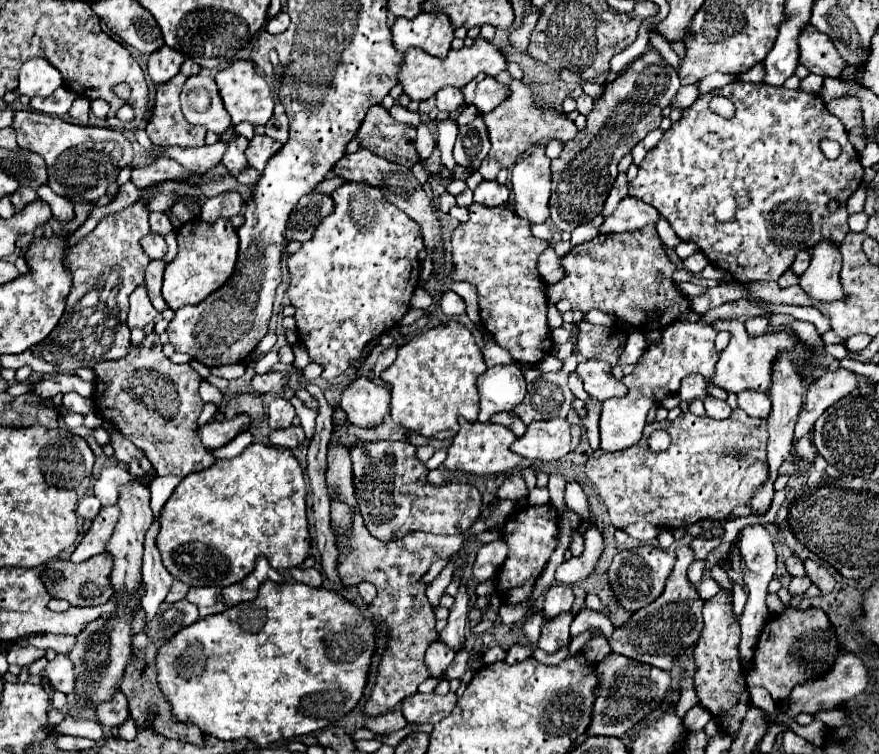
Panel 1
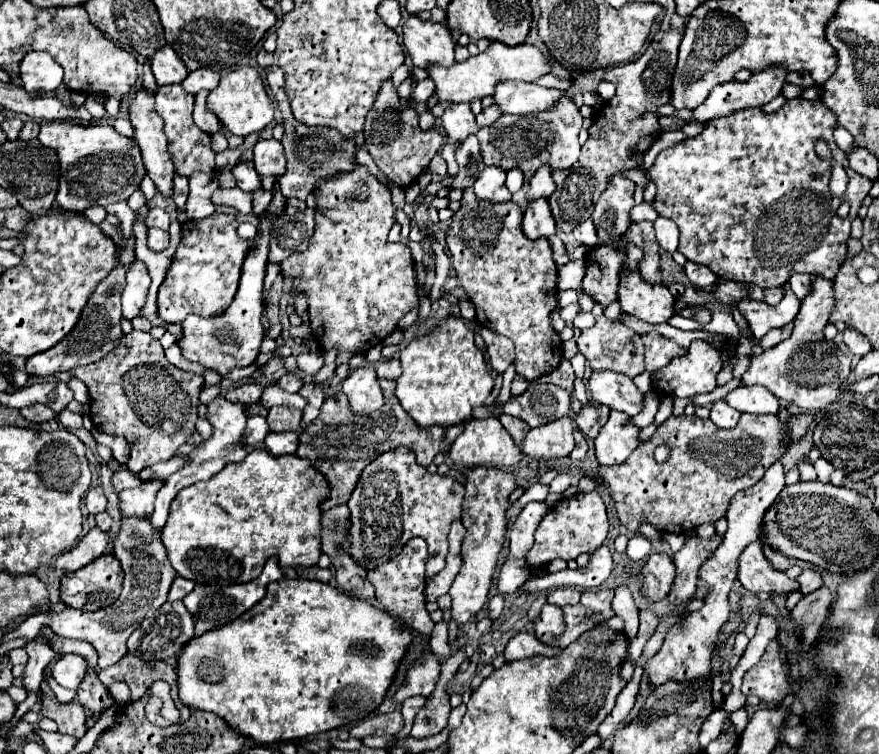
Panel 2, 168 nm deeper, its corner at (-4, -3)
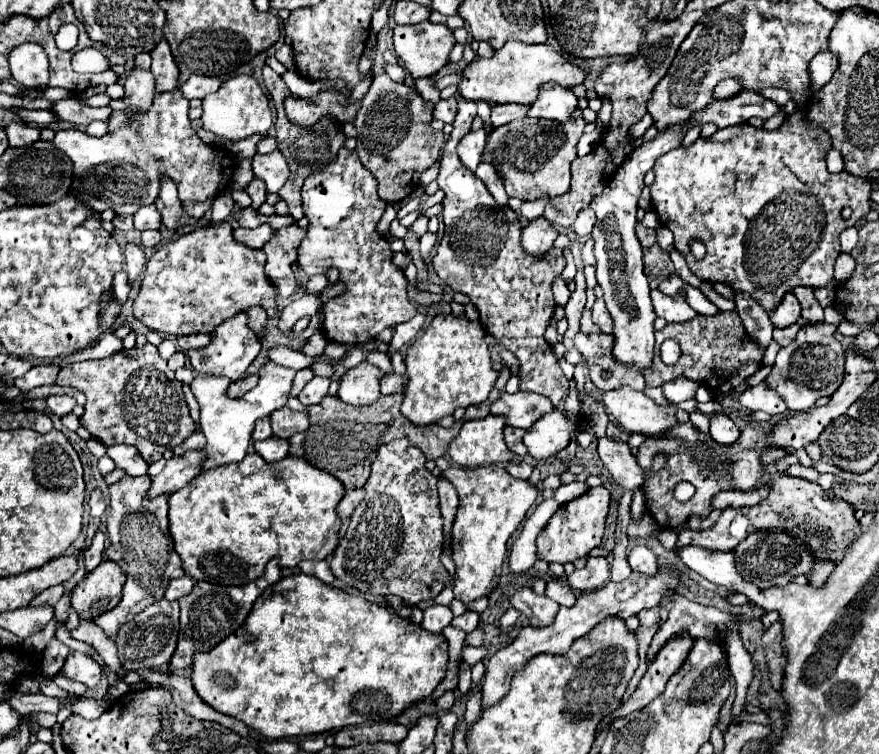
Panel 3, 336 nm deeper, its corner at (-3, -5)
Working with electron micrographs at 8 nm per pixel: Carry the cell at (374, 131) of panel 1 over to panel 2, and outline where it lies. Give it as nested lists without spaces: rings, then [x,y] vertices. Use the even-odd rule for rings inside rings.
[[[384,80],[372,110],[366,114],[364,138],[376,166],[384,172],[390,184],[396,184],[400,188],[408,188],[410,184],[414,184],[418,176],[428,168],[430,160],[444,146],[444,136],[438,130],[420,130],[414,100],[402,100],[392,80]]]

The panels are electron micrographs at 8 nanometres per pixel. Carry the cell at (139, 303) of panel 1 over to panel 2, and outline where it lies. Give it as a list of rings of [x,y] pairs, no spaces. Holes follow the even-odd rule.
[[[134,260],[130,270],[126,272],[126,288],[122,292],[122,314],[128,320],[140,314],[140,308],[144,306],[146,300],[148,286],[150,286],[150,276],[146,264],[142,260]]]

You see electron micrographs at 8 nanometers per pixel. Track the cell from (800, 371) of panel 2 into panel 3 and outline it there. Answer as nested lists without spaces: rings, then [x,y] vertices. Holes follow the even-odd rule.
[[[823,322],[801,326],[795,342],[779,350],[765,384],[779,392],[779,396],[787,404],[787,410],[803,412],[815,408],[815,402],[821,396],[831,396],[841,386],[843,376],[845,376],[845,348],[835,338],[835,326]]]

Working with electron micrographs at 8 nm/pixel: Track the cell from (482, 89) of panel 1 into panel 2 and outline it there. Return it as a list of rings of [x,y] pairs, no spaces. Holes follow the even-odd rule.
[[[516,80],[496,86],[494,104],[498,104],[504,114],[532,114],[554,108],[562,96],[564,90],[542,88],[538,84]]]

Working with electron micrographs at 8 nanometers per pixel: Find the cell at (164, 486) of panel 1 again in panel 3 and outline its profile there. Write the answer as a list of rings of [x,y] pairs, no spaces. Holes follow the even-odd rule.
[[[267,362],[259,370],[259,384],[239,400],[231,400],[227,396],[227,380],[225,378],[209,378],[207,376],[207,378],[197,378],[193,382],[191,390],[193,390],[193,394],[201,406],[199,426],[207,438],[207,444],[203,446],[203,452],[207,458],[201,464],[201,474],[211,470],[211,468],[223,466],[223,464],[241,462],[245,458],[247,446],[251,442],[251,432],[253,432],[255,420],[269,416],[273,410],[279,410],[287,404],[293,376],[295,376],[295,370]]]

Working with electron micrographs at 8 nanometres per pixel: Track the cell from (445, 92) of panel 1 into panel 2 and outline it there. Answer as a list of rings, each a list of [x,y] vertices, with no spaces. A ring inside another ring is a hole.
[[[452,104],[442,114],[442,128],[446,134],[446,144],[442,148],[442,158],[447,163],[447,174],[455,177],[458,172],[458,164],[455,160],[454,146],[462,140],[466,140],[472,134],[478,134],[476,116],[470,110],[470,104]]]

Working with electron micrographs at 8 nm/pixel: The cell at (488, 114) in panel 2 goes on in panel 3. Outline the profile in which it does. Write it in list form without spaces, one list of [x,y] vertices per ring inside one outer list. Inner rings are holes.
[[[493,104],[489,122],[491,126],[501,126],[517,118],[525,118],[525,112],[527,112],[527,106],[521,106],[521,104]]]

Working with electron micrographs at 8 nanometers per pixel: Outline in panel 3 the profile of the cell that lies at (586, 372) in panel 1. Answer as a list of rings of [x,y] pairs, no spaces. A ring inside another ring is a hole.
[[[619,388],[603,392],[605,410],[623,426],[627,432],[641,432],[645,436],[661,436],[675,426],[675,410],[682,409],[689,413],[697,410],[695,398],[677,405],[659,406],[643,392],[633,388]]]

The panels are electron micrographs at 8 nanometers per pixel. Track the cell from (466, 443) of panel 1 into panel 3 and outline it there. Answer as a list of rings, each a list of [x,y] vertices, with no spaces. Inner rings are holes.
[[[495,414],[463,422],[461,432],[449,446],[451,460],[467,468],[513,460],[513,452],[503,442],[503,428],[505,418]]]

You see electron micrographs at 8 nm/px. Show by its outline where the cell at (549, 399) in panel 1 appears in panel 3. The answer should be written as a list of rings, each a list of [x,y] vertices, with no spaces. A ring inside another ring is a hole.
[[[515,392],[515,394],[503,394],[497,402],[491,404],[491,412],[503,414],[505,422],[513,428],[529,430],[541,416],[555,410],[551,400],[547,396],[539,396],[535,392]]]

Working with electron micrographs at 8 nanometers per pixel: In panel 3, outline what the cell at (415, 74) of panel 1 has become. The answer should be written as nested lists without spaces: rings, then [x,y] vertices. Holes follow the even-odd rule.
[[[507,40],[507,44],[493,52],[489,58],[475,58],[461,72],[461,80],[457,84],[457,94],[465,100],[477,102],[485,100],[489,104],[505,104],[517,102],[529,106],[537,98],[537,90],[545,82],[563,84],[563,88],[571,88],[581,84],[587,76],[587,70],[569,64],[559,52],[555,52],[549,44],[523,44],[519,40]]]

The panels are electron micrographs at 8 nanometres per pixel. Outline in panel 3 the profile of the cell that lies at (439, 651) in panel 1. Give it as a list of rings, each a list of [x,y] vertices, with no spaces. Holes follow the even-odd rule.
[[[431,606],[431,608],[425,608],[423,610],[423,628],[425,630],[431,630],[431,632],[439,632],[443,630],[449,622],[451,622],[453,614],[447,606]]]

